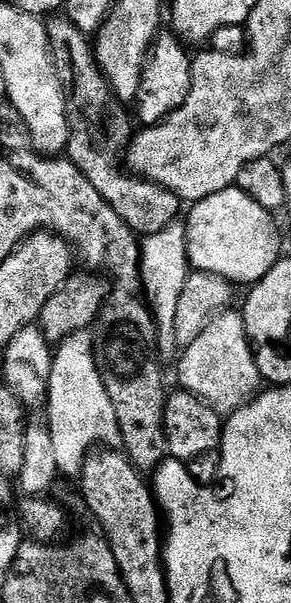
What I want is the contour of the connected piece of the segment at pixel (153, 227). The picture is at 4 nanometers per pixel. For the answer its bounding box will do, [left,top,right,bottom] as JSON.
[46,16,182,236]

